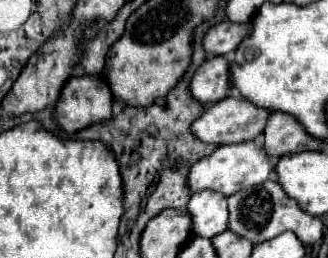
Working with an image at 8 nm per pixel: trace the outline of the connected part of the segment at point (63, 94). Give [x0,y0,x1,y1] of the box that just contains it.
[54,75,112,135]

